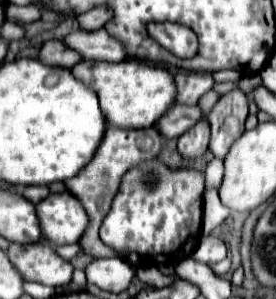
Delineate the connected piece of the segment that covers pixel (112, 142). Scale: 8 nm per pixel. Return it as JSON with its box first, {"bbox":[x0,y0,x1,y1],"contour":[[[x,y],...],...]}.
{"bbox":[66,125,164,257],"contour":[[[112,125],[106,129],[106,139],[102,139],[102,147],[98,149],[98,155],[94,155],[94,163],[90,163],[90,167],[84,167],[74,179],[66,181],[68,191],[74,193],[74,197],[86,207],[86,211],[90,215],[90,231],[80,239],[84,253],[88,253],[92,257],[118,257],[118,253],[114,249],[110,249],[108,245],[104,245],[100,241],[100,237],[98,237],[100,223],[106,217],[106,213],[110,211],[112,199],[118,193],[120,181],[126,175],[126,171],[130,171],[132,167],[138,167],[142,161],[156,159],[162,153],[162,147],[164,147],[164,141],[162,141],[162,133],[158,131],[158,127],[122,129],[122,127]]]}

